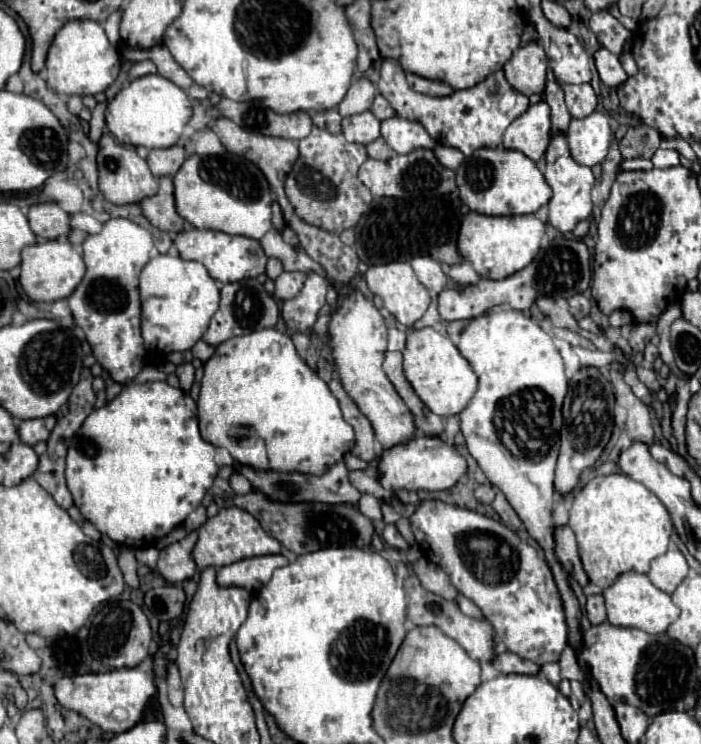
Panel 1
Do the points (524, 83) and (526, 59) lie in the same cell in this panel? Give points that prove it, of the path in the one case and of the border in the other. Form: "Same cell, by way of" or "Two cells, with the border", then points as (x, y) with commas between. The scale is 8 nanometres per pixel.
Same cell, by way of (520, 70)

